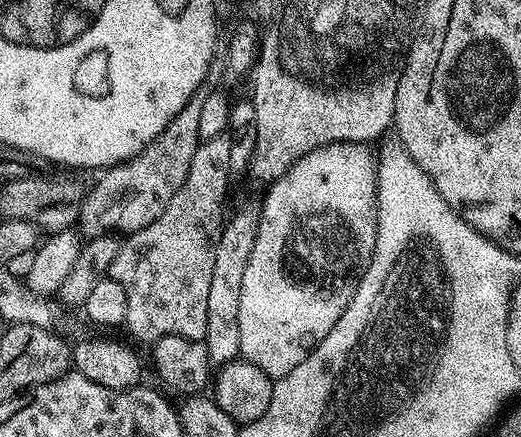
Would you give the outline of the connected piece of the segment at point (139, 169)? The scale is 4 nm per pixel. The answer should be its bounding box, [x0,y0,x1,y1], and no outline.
[78,36,231,237]

